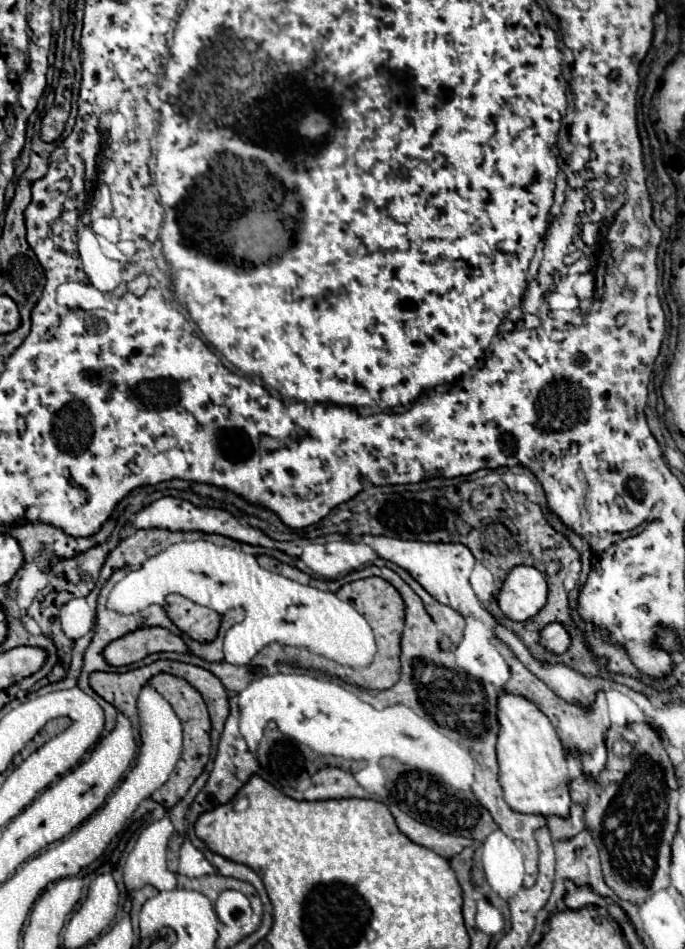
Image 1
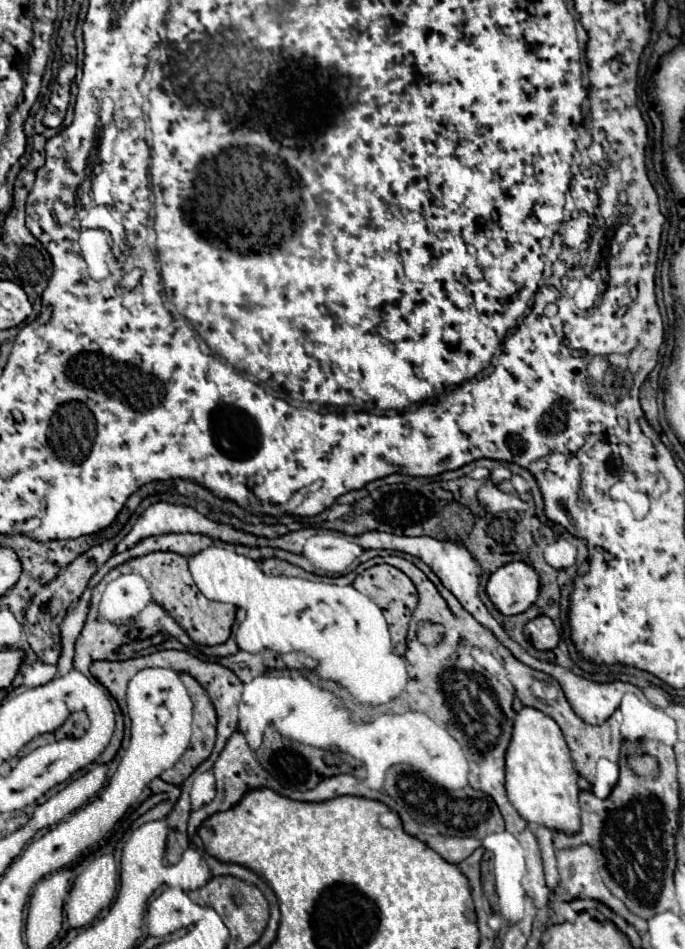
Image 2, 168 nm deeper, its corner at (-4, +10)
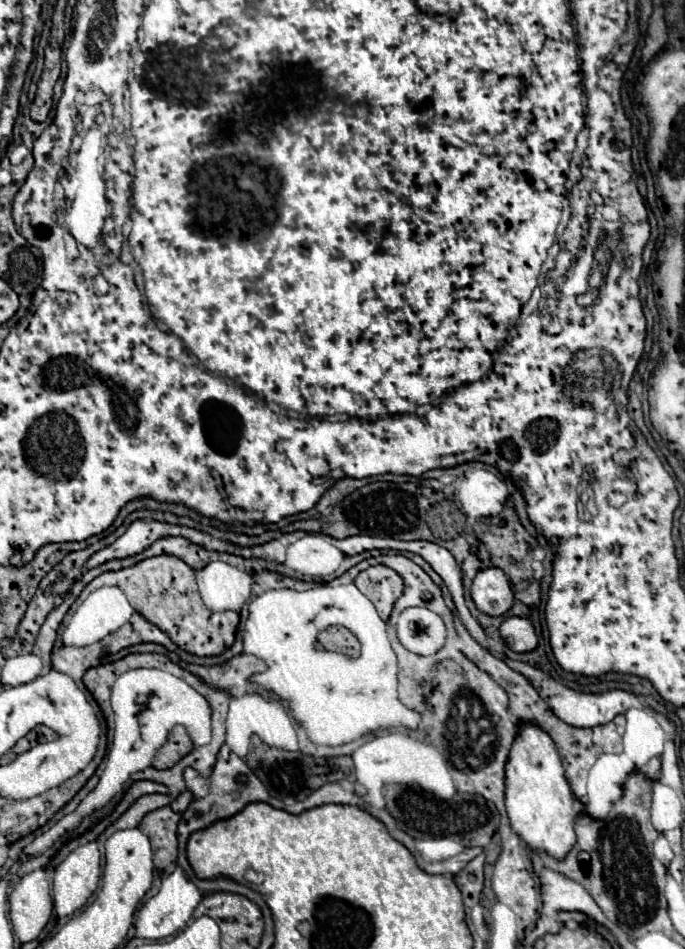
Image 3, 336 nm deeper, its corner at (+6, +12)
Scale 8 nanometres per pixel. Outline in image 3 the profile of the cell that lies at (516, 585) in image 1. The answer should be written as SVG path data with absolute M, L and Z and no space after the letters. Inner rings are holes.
M500 568L480 570L472 582L472 600L488 616L502 616L514 604L510 578Z

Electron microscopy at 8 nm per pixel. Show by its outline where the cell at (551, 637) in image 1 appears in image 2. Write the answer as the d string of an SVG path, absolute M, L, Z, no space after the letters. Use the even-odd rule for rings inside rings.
M538 616L524 626L524 634L536 650L552 650L558 644L558 630L548 616Z

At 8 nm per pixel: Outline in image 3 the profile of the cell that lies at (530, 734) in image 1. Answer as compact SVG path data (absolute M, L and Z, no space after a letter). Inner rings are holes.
M522 722L518 728L518 734L514 738L514 744L508 754L506 762L506 812L510 818L512 830L534 850L544 850L554 858L564 858L570 848L576 842L574 834L574 804L572 804L572 790L564 778L564 766L560 760L560 754L556 750L556 744L552 738L536 724Z

